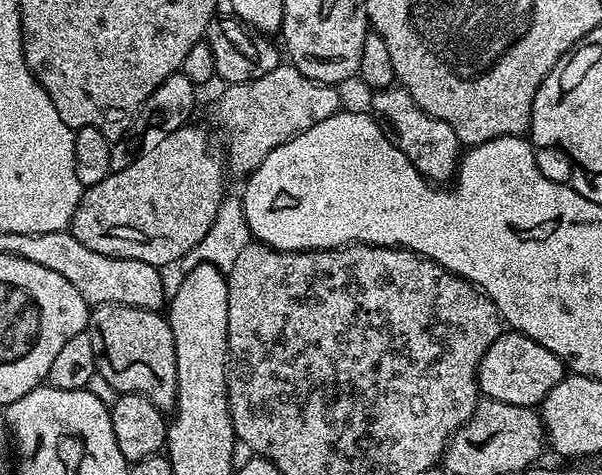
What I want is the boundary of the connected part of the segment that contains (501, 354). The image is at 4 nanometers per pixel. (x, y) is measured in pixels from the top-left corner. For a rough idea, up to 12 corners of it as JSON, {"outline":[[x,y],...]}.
{"outline":[[513,330],[478,367],[485,399],[541,405],[561,358]]}

